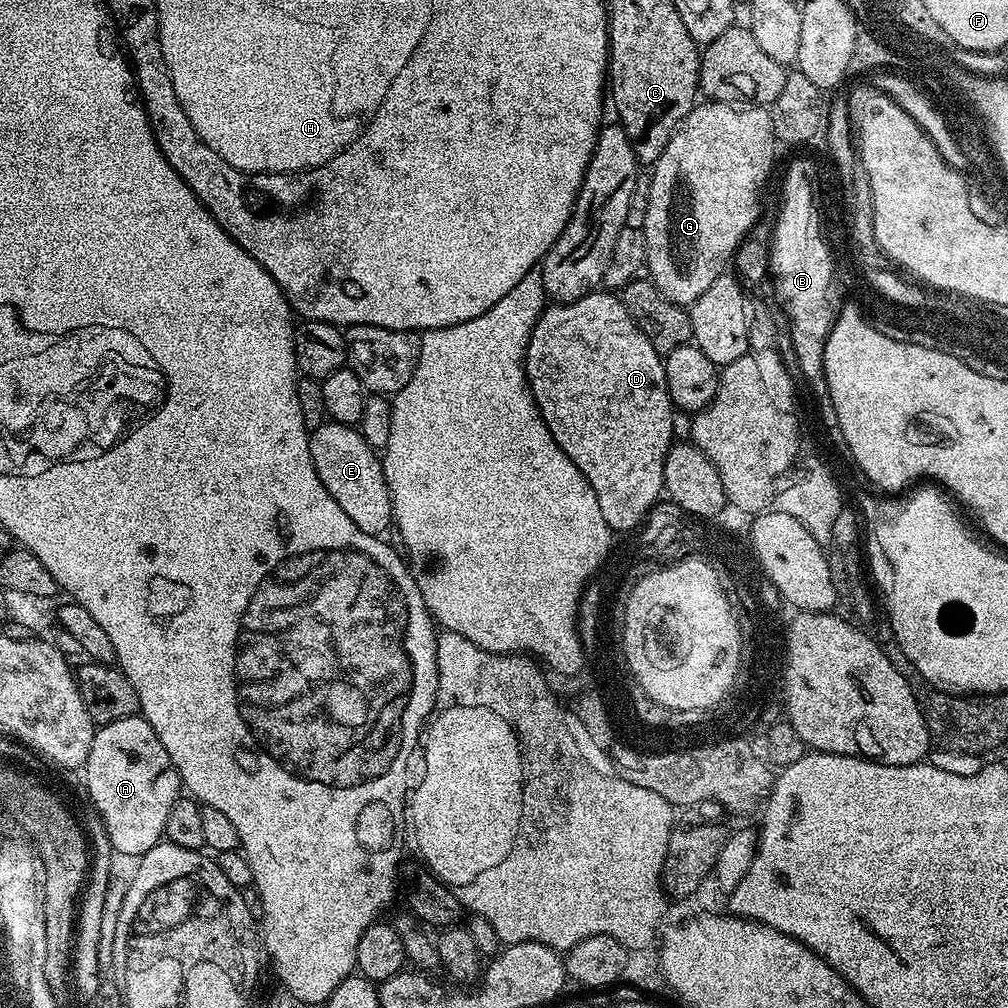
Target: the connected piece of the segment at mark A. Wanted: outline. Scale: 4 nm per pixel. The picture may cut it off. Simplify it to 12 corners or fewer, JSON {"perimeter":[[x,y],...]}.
{"perimeter":[[150,722],[99,725],[82,775],[113,853],[164,840],[180,775]]}

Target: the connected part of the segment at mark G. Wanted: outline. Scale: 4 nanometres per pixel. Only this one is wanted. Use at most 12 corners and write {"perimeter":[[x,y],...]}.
{"perimeter":[[700,102],[651,165],[647,275],[691,306],[760,216],[759,104]]}

